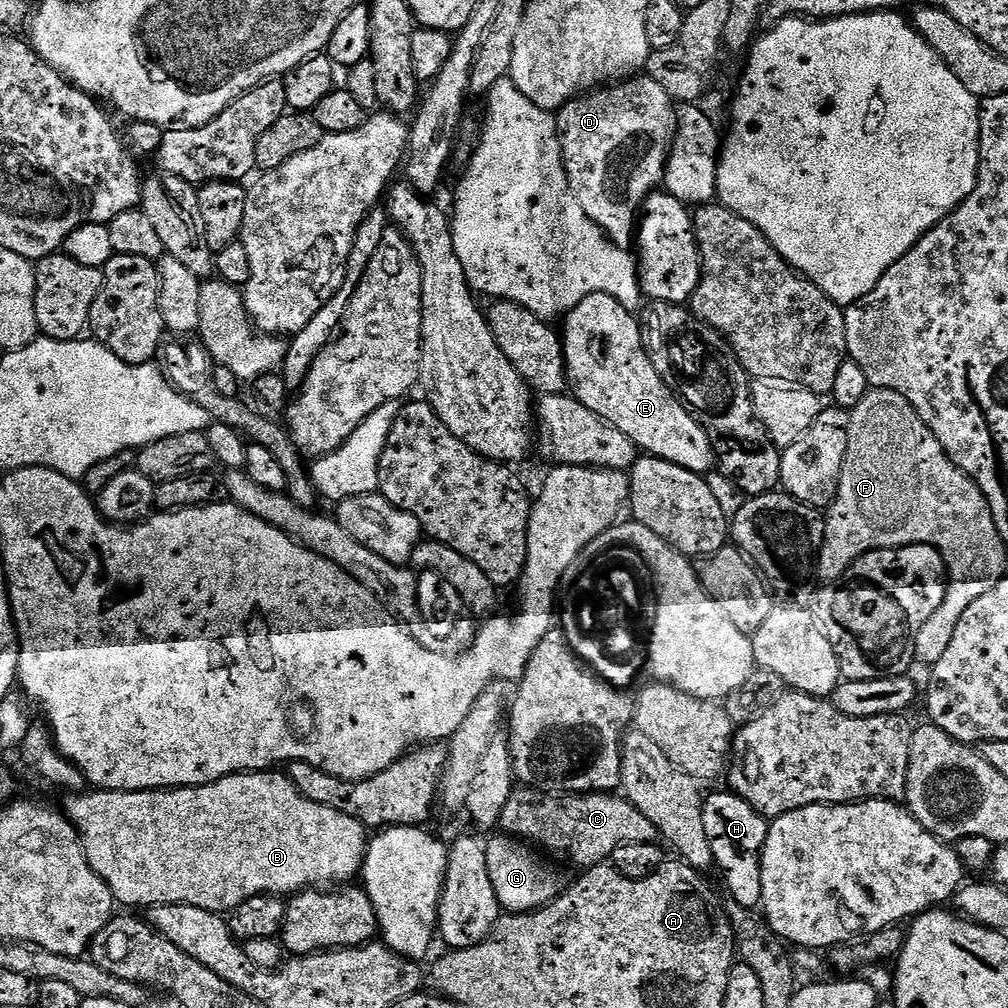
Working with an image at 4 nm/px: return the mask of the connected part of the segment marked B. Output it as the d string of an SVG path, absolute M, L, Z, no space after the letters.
M265 770L263 772L239 772L236 776L227 776L213 784L203 784L197 788L170 788L154 792L105 792L103 790L85 790L79 794L67 797L68 808L66 815L80 834L80 841L84 847L86 858L106 882L106 886L112 892L112 899L117 905L129 904L129 909L147 910L156 904L185 904L186 906L198 906L202 910L210 910L217 914L231 913L232 909L242 906L246 898L255 896L291 897L297 892L311 889L313 886L340 886L345 882L361 875L364 867L364 856L368 852L370 843L369 833L364 824L350 814L338 814L338 810L330 810L330 806L318 806L318 802L310 802L290 782L290 778L280 770Z

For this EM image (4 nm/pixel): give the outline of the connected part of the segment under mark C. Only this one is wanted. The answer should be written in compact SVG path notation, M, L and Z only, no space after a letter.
M536 788L521 789L515 789L510 802L506 804L501 829L509 835L536 842L552 852L566 856L578 868L589 868L607 861L612 852L623 844L655 843L659 837L657 827L625 797L611 793L557 794Z

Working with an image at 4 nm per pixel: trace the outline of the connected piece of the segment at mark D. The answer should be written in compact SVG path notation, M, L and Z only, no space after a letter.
M647 74L573 96L555 113L556 129L564 155L564 169L573 198L604 231L605 236L625 250L631 249L631 244L633 247L637 239L638 221L645 200L663 185L668 151L676 136L676 114L672 96L666 94L666 90L662 90L662 86L658 86L658 82L654 82Z

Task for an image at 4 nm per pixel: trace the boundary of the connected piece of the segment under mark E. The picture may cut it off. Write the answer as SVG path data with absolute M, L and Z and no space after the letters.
M590 294L568 311L562 324L564 367L571 395L575 396L577 402L610 426L622 430L622 434L626 434L626 438L630 438L630 442L634 442L641 453L657 456L660 460L701 474L708 474L711 468L717 467L718 453L712 437L700 425L699 419L684 407L684 401L666 386L658 370L654 370L644 349L639 319L633 313L627 312L612 296Z

